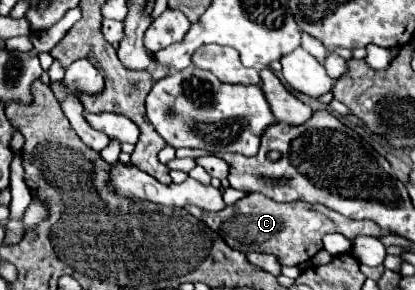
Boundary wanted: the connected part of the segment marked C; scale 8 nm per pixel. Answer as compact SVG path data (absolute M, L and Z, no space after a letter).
M251 192L243 200L235 202L233 206L225 206L221 212L205 212L197 206L187 204L185 206L195 218L203 220L211 230L219 230L219 236L235 250L241 252L263 252L263 254L273 254L279 258L283 266L299 266L307 260L311 260L321 248L323 248L323 236L329 232L343 234L351 244L355 244L357 236L387 236L391 230L379 228L371 220L351 220L341 216L339 212L333 212L329 208L323 208L319 204L309 204L309 202L287 202L279 204L263 194Z

